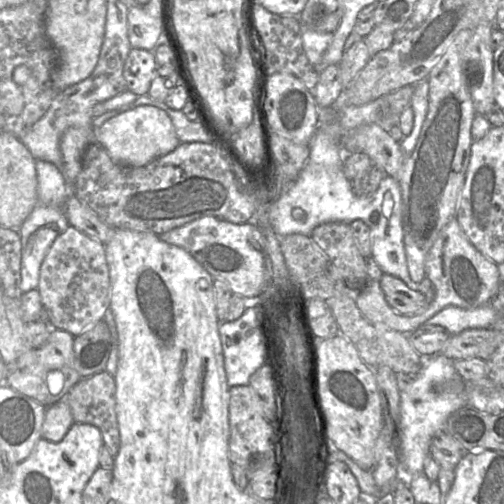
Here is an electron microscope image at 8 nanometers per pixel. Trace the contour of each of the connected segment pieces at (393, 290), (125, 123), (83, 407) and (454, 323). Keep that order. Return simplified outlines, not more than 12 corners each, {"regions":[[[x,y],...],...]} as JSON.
{"regions":[[[395,276],[379,283],[387,303],[400,314],[423,312],[430,303]],[[150,105],[110,118],[94,139],[115,163],[145,166],[180,144]],[[106,370],[81,379],[65,400],[76,423],[120,449],[116,384]],[[490,304],[446,306],[424,325],[449,335],[489,328],[500,316]]]}

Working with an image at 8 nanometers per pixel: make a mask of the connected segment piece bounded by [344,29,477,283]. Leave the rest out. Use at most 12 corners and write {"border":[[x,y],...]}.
{"border":[[460,31],[430,71],[411,154],[379,123],[348,131],[399,183],[416,283],[455,218],[477,112]]}

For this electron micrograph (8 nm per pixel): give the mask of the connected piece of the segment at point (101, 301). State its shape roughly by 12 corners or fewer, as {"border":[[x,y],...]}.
{"border":[[70,226],[37,290],[52,329],[77,337],[110,306],[104,245]]}

